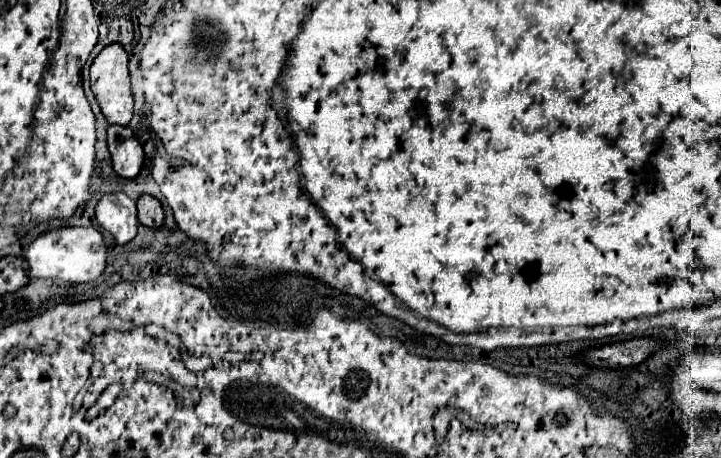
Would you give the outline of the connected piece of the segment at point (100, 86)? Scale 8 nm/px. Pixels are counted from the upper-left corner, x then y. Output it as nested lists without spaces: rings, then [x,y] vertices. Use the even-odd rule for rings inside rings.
[[[119,43],[107,45],[95,57],[89,75],[91,75],[91,91],[111,125],[127,125],[133,115],[133,97],[131,97],[131,83],[129,83],[129,69],[127,69],[127,53]]]

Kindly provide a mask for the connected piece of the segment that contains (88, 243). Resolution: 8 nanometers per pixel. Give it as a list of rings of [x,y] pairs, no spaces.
[[[63,227],[47,231],[37,237],[29,247],[25,247],[23,255],[29,263],[31,277],[55,277],[61,281],[69,281],[73,285],[95,281],[107,267],[107,245],[103,233],[97,227]]]

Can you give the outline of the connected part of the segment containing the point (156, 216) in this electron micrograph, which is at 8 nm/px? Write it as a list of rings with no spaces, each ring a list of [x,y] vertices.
[[[141,195],[139,201],[137,201],[137,217],[139,217],[141,225],[159,229],[163,225],[161,203],[151,195]]]

